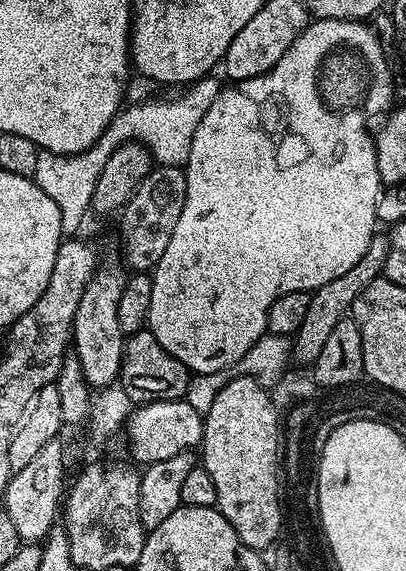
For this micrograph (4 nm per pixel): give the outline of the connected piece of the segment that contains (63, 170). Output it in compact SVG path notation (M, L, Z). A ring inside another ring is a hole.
M202 78L190 87L193 88L190 92L173 96L170 100L146 99L144 102L133 102L137 104L130 103L117 113L103 135L78 156L60 156L41 151L32 180L39 186L39 190L43 190L43 194L47 194L47 198L51 198L51 202L55 202L55 206L59 206L62 233L80 233L77 231L80 230L85 215L88 217L91 212L89 203L95 194L99 174L103 166L107 166L107 158L111 158L119 146L130 142L139 143L149 149L158 165L169 164L173 168L181 168L187 162L191 154L191 138L195 138L195 130L199 130L199 122L203 122L207 106L215 102L223 87L222 81L213 79ZM145 102L146 104L141 104Z

